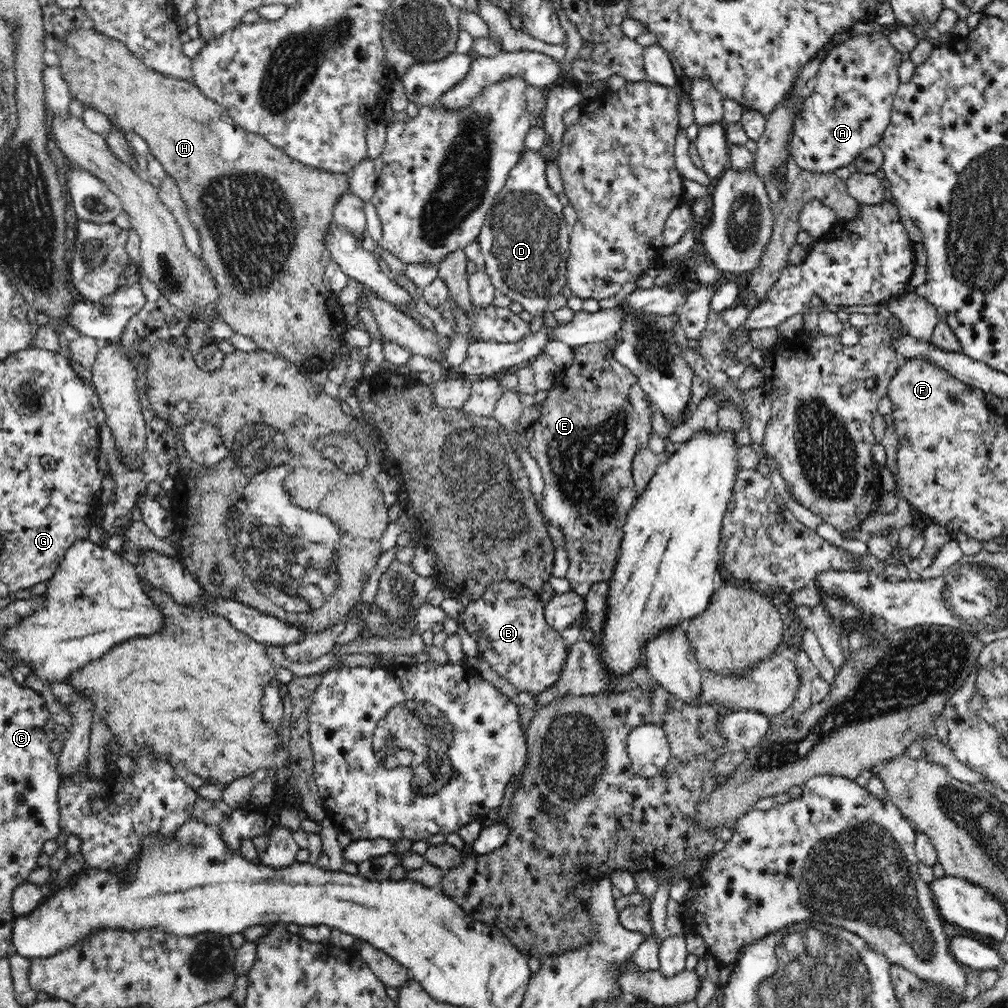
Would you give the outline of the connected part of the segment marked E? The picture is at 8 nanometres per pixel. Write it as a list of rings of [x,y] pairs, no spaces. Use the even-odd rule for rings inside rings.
[[[617,336],[609,337],[608,340],[601,342],[591,343],[588,345],[574,346],[572,347],[574,354],[574,361],[567,370],[563,371],[562,384],[556,386],[555,384],[548,390],[548,398],[541,406],[541,416],[537,424],[531,427],[531,442],[528,444],[528,450],[531,457],[536,460],[541,470],[542,478],[544,479],[543,495],[541,500],[541,510],[546,521],[553,527],[556,527],[561,531],[562,539],[564,540],[565,551],[569,558],[569,567],[566,573],[566,579],[570,583],[570,591],[582,595],[585,600],[585,596],[590,590],[590,586],[595,582],[602,582],[609,580],[609,577],[613,575],[613,567],[616,564],[617,556],[621,546],[621,528],[626,520],[628,512],[631,511],[632,506],[636,502],[639,492],[635,489],[634,479],[634,460],[635,455],[640,450],[647,450],[648,440],[650,440],[650,434],[652,434],[652,412],[653,408],[650,408],[651,402],[644,393],[644,389],[640,387],[639,380],[636,379],[635,373],[623,365],[619,360],[615,359],[615,348],[622,343],[622,338]]]

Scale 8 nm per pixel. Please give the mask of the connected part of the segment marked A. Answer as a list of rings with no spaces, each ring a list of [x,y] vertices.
[[[881,30],[873,34],[849,36],[844,42],[828,51],[822,60],[816,77],[813,94],[804,98],[793,122],[789,139],[792,160],[806,172],[834,172],[848,166],[861,152],[880,144],[886,127],[891,123],[893,102],[898,90],[898,67],[902,63],[902,53],[892,46]]]

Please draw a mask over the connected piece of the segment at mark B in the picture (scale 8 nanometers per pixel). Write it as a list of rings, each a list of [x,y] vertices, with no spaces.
[[[493,581],[476,599],[464,605],[460,624],[478,642],[482,660],[519,692],[542,695],[557,684],[567,666],[569,649],[561,633],[546,619],[546,604],[520,581]]]

